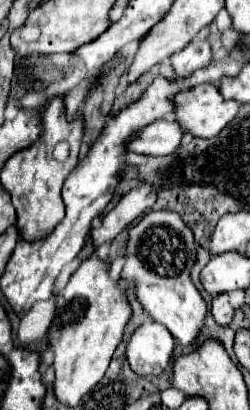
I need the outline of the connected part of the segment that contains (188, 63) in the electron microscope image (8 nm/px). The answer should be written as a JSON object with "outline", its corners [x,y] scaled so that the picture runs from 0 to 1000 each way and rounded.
{"outline":[[[784,93],[776,102],[760,102],[736,122],[704,127],[688,137],[688,161],[712,190],[736,190],[744,180],[768,180],[768,171],[792,171],[800,161],[832,161],[832,151],[848,146],[848,117],[832,93]]]}

